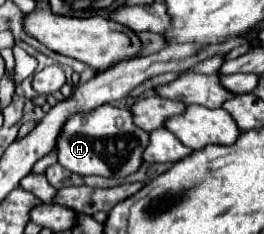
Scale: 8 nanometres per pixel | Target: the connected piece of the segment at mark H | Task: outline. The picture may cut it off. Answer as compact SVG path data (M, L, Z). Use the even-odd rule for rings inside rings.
M105 104L89 114L75 114L67 120L57 140L59 164L81 176L127 178L141 168L147 142L149 132L133 124L133 114L129 110Z

